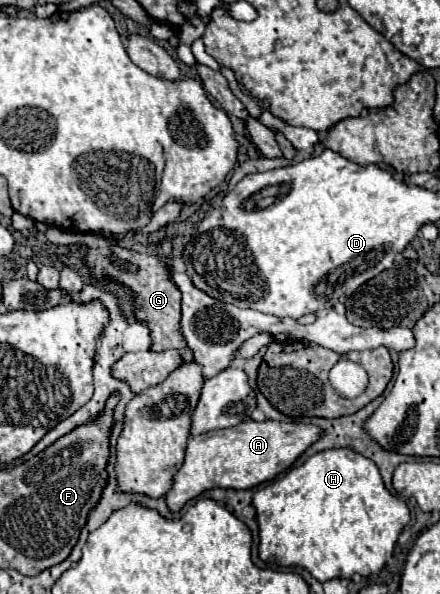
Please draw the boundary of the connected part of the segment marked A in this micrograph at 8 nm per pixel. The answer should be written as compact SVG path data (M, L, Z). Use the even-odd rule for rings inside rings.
M251 419L239 423L237 427L231 429L215 429L203 435L195 435L187 439L187 451L185 451L185 461L181 465L181 469L175 473L173 477L173 485L169 489L169 493L165 495L167 507L169 511L177 513L187 501L195 499L197 495L201 495L203 491L221 487L221 489L253 489L259 483L265 483L273 477L277 477L279 473L283 473L285 469L289 469L293 465L293 461L311 445L319 439L321 429L313 427L313 425L303 425L303 423L287 423L287 421L261 421L255 423Z

